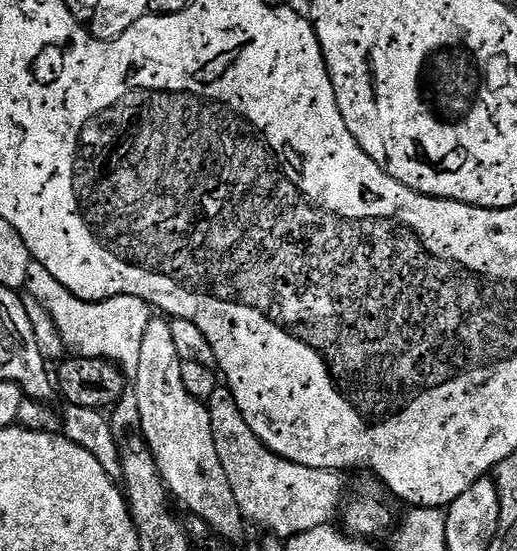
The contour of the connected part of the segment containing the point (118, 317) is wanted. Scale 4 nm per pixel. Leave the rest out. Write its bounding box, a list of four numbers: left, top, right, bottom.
[26,261,153,376]

